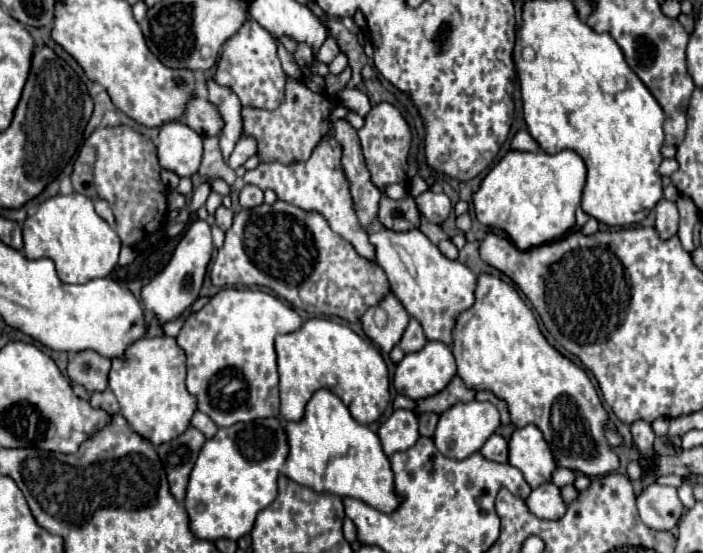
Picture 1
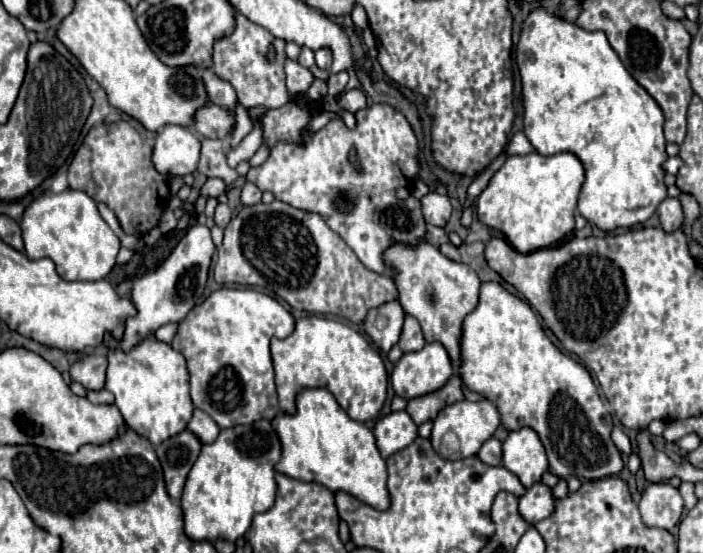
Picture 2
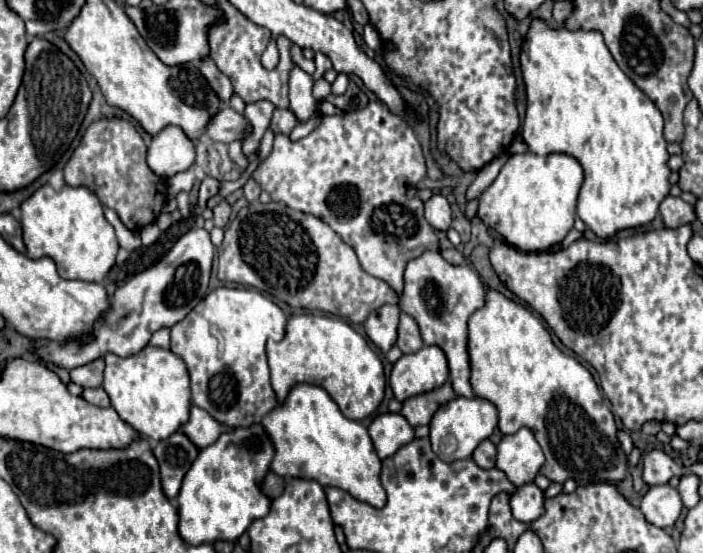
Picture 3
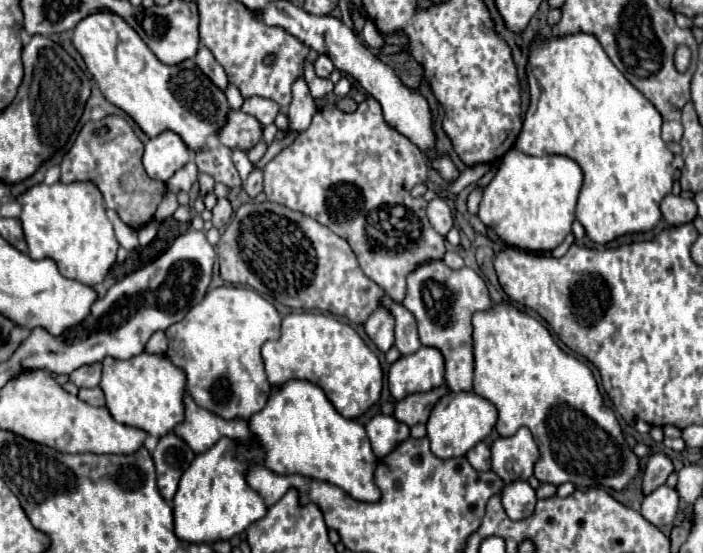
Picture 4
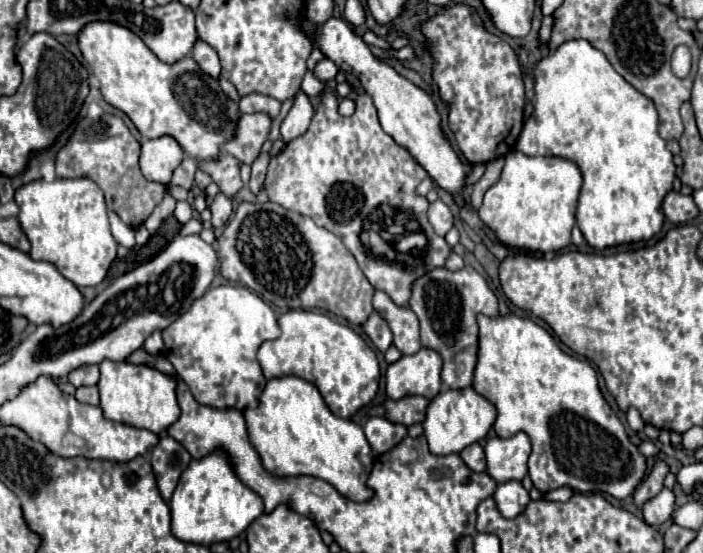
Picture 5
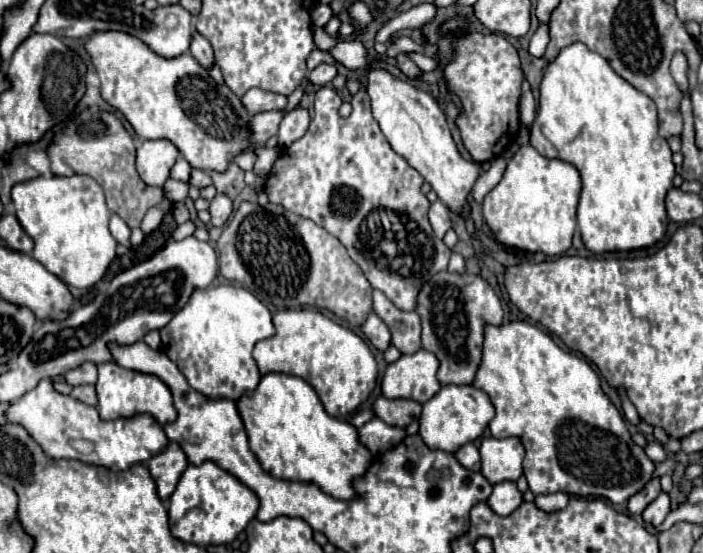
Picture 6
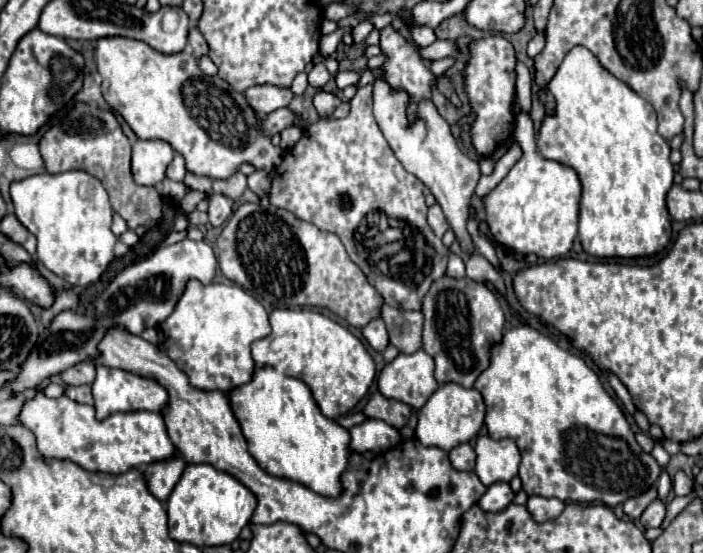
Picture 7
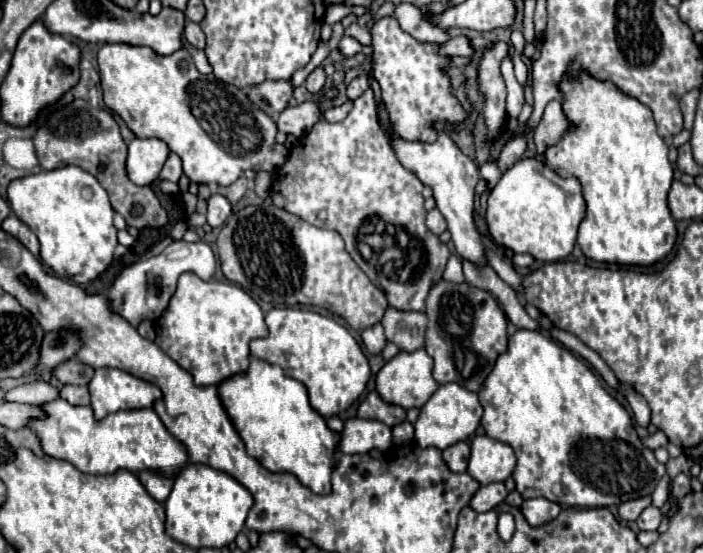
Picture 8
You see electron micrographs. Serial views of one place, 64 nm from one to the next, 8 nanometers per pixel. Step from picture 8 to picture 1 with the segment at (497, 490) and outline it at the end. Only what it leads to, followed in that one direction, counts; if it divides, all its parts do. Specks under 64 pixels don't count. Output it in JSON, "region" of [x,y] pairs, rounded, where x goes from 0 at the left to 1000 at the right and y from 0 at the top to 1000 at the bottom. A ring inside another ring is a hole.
{"region":[[[785,872],[771,875],[768,882],[760,882],[748,904],[751,904],[754,926],[774,940],[797,940],[808,922],[805,904],[799,901],[799,886]]]}

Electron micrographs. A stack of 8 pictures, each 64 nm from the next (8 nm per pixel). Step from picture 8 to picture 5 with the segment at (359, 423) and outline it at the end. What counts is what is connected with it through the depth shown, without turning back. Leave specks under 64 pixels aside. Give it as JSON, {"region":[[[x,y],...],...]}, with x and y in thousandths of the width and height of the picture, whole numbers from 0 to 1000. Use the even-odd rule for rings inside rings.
{"region":[[[532,752],[518,767],[518,785],[526,799],[532,825],[541,825],[558,814],[580,785],[580,774],[575,767],[560,767],[552,756]]]}

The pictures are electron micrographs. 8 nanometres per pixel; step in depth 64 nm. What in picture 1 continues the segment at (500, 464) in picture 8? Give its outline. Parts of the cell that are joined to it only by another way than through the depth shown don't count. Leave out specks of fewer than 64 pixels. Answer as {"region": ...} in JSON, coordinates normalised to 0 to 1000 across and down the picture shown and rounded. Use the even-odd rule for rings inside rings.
{"region":[[[760,767],[734,774],[723,803],[723,835],[745,857],[757,882],[765,882],[774,872],[785,872],[785,854],[794,846],[794,839],[780,799],[774,796],[774,785]]]}

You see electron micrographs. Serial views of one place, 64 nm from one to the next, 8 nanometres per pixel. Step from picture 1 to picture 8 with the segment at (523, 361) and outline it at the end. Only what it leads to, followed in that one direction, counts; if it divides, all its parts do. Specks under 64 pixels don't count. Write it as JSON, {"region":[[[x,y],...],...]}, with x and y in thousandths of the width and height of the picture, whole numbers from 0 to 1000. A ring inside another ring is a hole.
{"region":[[[734,597],[723,611],[720,637],[708,644],[680,716],[688,734],[686,770],[691,788],[725,803],[734,817],[737,839],[728,861],[743,901],[771,897],[799,915],[822,919],[882,915],[885,908],[927,893],[936,868],[947,857],[945,839],[930,828],[930,817],[913,807],[896,749],[856,702],[845,673],[808,629],[765,597]]]}

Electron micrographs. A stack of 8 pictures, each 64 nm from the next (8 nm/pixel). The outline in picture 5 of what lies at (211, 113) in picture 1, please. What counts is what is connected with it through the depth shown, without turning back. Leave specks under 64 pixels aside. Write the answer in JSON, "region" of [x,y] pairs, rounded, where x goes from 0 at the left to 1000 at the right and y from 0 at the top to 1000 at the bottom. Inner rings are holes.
{"region":[[[341,206],[330,250],[319,260],[319,275],[341,293],[358,297],[370,278],[370,264],[381,250],[384,221],[381,206]]]}

